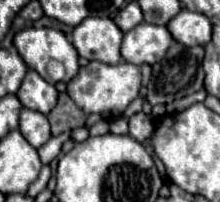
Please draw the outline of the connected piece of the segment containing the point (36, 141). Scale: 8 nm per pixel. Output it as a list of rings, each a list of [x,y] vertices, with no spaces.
[[[22,107],[22,111],[20,111],[20,133],[36,149],[40,145],[44,145],[50,139],[50,127],[48,127],[46,115]]]

